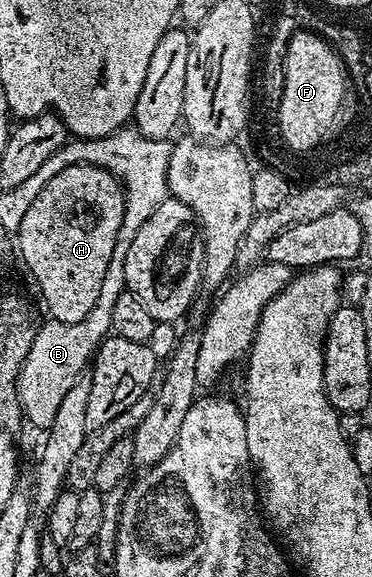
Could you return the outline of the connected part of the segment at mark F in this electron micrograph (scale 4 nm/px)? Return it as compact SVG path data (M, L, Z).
M313 31L293 33L286 44L283 95L276 109L282 112L280 126L285 130L285 138L297 145L315 143L324 139L324 131L332 127L334 109L339 109L340 99L343 99L342 71L345 66L333 46L322 35Z

